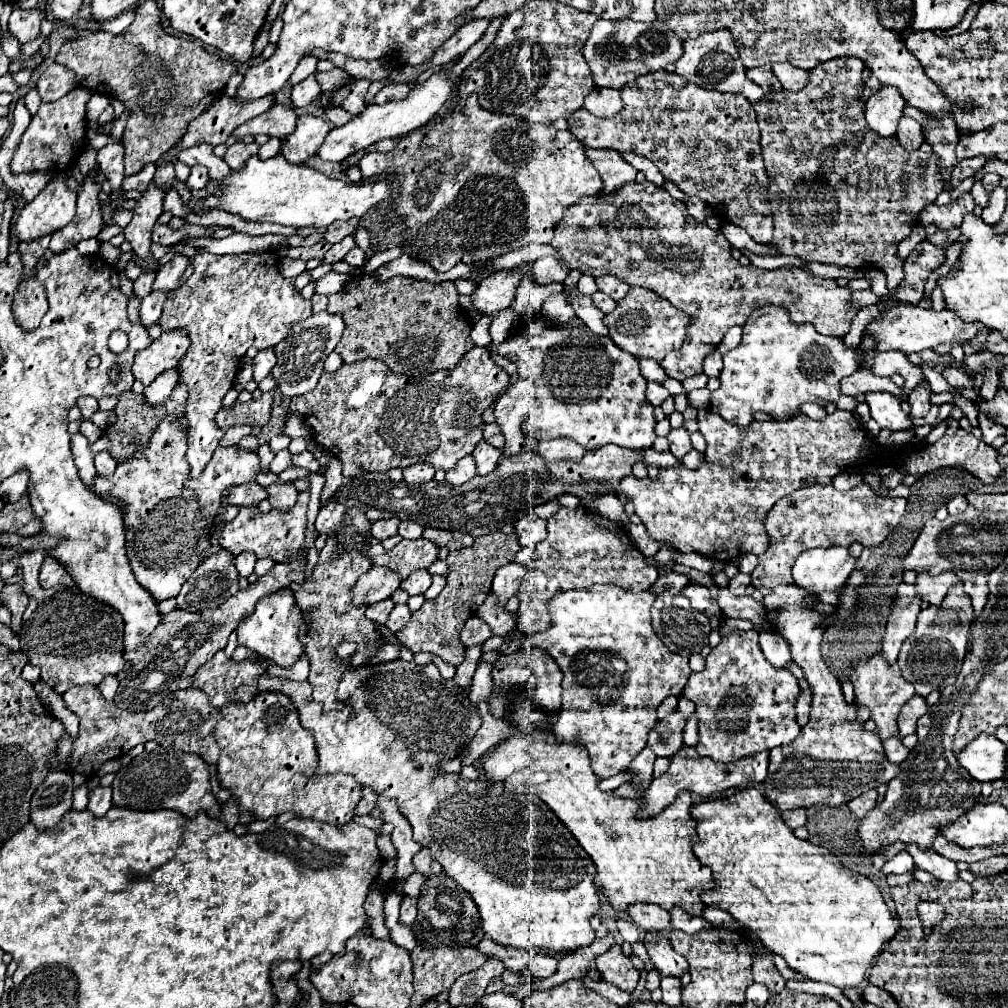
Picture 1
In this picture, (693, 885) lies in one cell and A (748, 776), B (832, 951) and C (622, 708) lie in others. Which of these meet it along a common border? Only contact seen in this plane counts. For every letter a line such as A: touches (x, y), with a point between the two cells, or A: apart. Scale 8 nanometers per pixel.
A: touches (637, 803)
B: touches (694, 852)
C: touches (575, 744)

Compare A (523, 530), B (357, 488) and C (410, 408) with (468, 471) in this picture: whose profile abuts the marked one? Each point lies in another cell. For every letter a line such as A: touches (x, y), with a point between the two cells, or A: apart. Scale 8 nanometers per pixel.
A: apart
B: touches (459, 485)
C: touches (457, 461)

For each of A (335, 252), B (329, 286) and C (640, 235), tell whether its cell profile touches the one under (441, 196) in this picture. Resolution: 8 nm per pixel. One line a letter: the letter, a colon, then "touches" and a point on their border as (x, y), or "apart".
A: apart
B: apart
C: touches (569, 205)

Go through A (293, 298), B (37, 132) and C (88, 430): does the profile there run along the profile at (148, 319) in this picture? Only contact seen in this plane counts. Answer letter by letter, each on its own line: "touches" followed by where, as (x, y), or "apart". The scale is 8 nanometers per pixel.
A: touches (163, 307)
B: apart
C: apart

